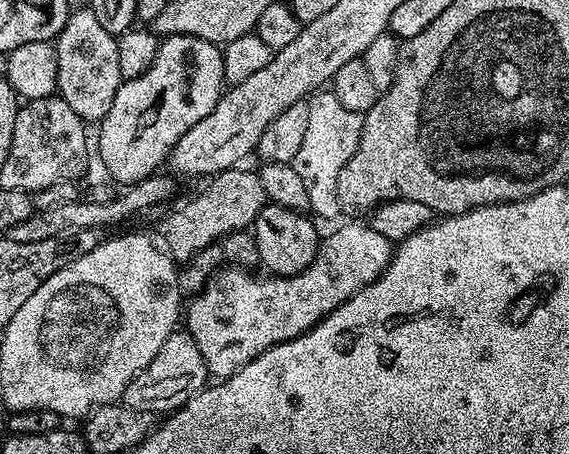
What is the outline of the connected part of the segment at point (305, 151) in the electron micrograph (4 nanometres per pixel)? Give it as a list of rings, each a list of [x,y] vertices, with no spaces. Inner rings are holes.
[[[332,92],[315,93],[309,99],[309,104],[304,144],[300,144],[300,152],[296,152],[292,165],[304,180],[310,201],[309,209],[319,219],[339,217],[336,180],[340,176],[340,168],[344,168],[344,164],[348,164],[348,160],[352,160],[358,150],[363,115],[344,108],[344,104],[340,104],[340,100]]]

